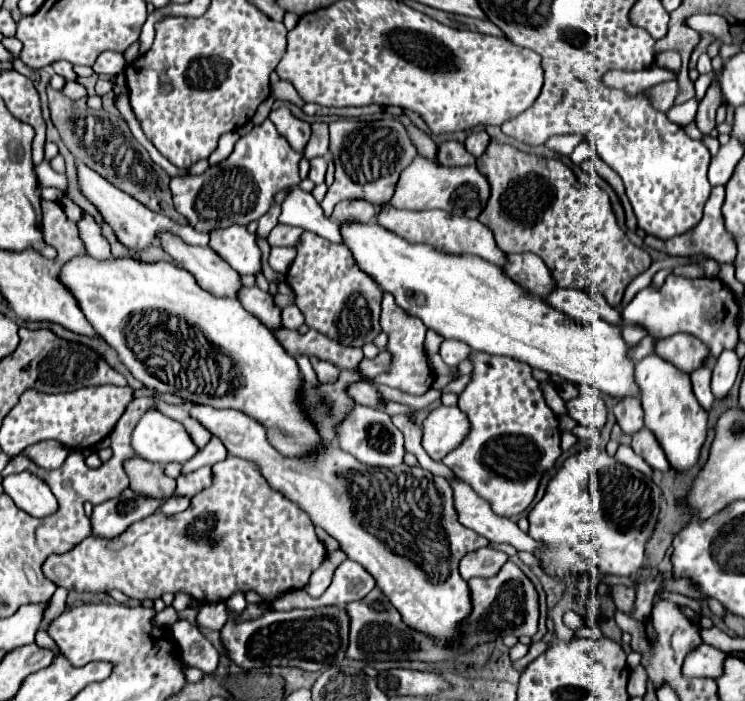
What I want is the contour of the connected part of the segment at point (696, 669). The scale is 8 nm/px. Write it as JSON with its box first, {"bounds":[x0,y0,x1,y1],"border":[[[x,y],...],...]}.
{"bounds":[682,644,726,680],"border":[[[702,644],[686,656],[682,672],[684,672],[684,676],[708,676],[708,678],[716,680],[716,676],[720,676],[720,672],[724,672],[722,670],[724,660],[726,660],[726,654],[722,650]]]}

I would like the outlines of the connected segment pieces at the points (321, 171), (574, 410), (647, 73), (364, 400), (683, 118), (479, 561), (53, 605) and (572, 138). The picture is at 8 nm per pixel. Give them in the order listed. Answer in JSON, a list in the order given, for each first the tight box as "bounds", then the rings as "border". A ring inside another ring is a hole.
[{"bounds":[308,158,326,184],"border":[[[312,158],[310,160],[310,174],[308,178],[314,182],[314,184],[322,184],[324,182],[324,176],[326,176],[326,160],[324,158]]]},{"bounds":[566,394,606,430],"border":[[[598,394],[578,396],[566,402],[568,416],[576,420],[580,426],[588,426],[594,430],[602,430],[606,424],[606,404]]]},{"bounds":[604,66,678,92],"border":[[[650,66],[640,72],[608,72],[604,74],[604,86],[624,92],[640,92],[652,84],[660,84],[662,80],[670,80],[670,78],[676,80],[678,74],[674,76],[674,72],[670,70]]]},{"bounds":[348,382,384,408],"border":[[[356,382],[356,384],[352,384],[350,388],[348,388],[348,392],[350,392],[350,396],[358,402],[358,404],[364,404],[364,406],[370,406],[370,408],[384,408],[384,398],[382,398],[382,394],[374,388],[374,386],[370,386],[370,384],[360,384],[360,382]]]},{"bounds":[666,98,698,128],"border":[[[692,98],[680,106],[672,106],[666,114],[668,114],[668,120],[674,120],[674,124],[680,124],[684,128],[686,124],[690,124],[694,120],[696,108],[698,108],[698,102]]]},{"bounds":[460,546,508,580],"border":[[[492,546],[480,548],[476,552],[470,552],[462,558],[460,562],[460,574],[464,580],[470,580],[474,576],[480,578],[490,578],[494,574],[498,574],[498,570],[506,564],[508,556]]]},{"bounds":[44,588,68,624],"border":[[[58,588],[54,592],[54,596],[50,600],[50,606],[48,606],[46,614],[44,614],[46,624],[50,624],[54,618],[58,618],[64,612],[64,608],[66,608],[66,596],[68,596],[68,590],[66,588]]]},{"bounds":[546,134,582,156],"border":[[[564,134],[564,136],[552,136],[552,138],[548,138],[546,146],[552,148],[552,150],[556,150],[556,152],[560,152],[560,154],[564,154],[564,156],[568,156],[568,154],[572,154],[572,150],[580,142],[582,142],[580,136],[576,136],[576,134]]]}]

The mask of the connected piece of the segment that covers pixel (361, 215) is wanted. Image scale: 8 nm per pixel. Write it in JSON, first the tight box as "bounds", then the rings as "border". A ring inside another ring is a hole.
{"bounds":[332,200,376,222],"border":[[[344,200],[340,204],[336,204],[334,214],[332,214],[334,222],[348,222],[348,220],[358,220],[358,222],[376,222],[376,208],[372,204],[368,204],[366,200]]]}

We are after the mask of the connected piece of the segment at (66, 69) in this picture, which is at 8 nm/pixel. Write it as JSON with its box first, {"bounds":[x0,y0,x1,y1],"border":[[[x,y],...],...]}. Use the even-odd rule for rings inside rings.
{"bounds":[50,60,76,80],"border":[[[58,60],[58,62],[52,62],[52,66],[50,66],[56,74],[60,74],[60,76],[64,76],[66,80],[76,80],[76,72],[72,70],[72,64],[70,62],[64,62],[64,60]]]}

